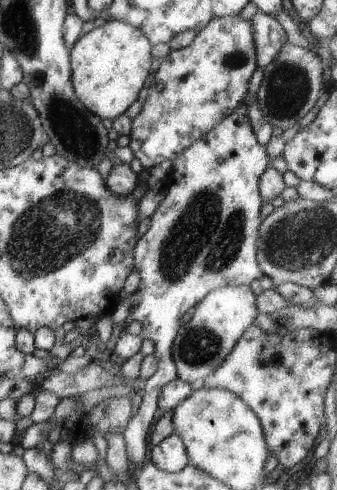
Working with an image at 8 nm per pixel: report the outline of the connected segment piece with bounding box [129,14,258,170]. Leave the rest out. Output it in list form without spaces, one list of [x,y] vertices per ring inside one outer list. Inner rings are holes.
[[[240,14],[213,18],[201,28],[192,44],[181,50],[171,50],[170,54],[161,60],[161,65],[154,74],[153,82],[160,86],[149,88],[148,98],[131,123],[129,146],[144,170],[151,170],[156,164],[184,152],[190,144],[210,132],[220,120],[224,120],[225,116],[244,103],[248,94],[248,83],[256,68],[258,63],[252,20],[244,20]]]

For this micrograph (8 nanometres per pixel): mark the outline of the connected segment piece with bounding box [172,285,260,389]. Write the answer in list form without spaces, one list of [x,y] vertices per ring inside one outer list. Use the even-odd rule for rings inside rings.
[[[250,285],[224,286],[208,292],[194,308],[196,309],[188,322],[183,324],[172,342],[172,356],[177,368],[177,377],[191,384],[193,389],[202,386],[202,380],[212,374],[232,352],[244,331],[253,324],[260,314],[256,308],[257,296]]]

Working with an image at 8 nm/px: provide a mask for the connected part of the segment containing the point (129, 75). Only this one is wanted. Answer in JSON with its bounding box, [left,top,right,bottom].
[71,20,153,120]

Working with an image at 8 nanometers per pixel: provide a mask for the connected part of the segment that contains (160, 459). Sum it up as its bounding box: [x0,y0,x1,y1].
[150,433,191,473]

